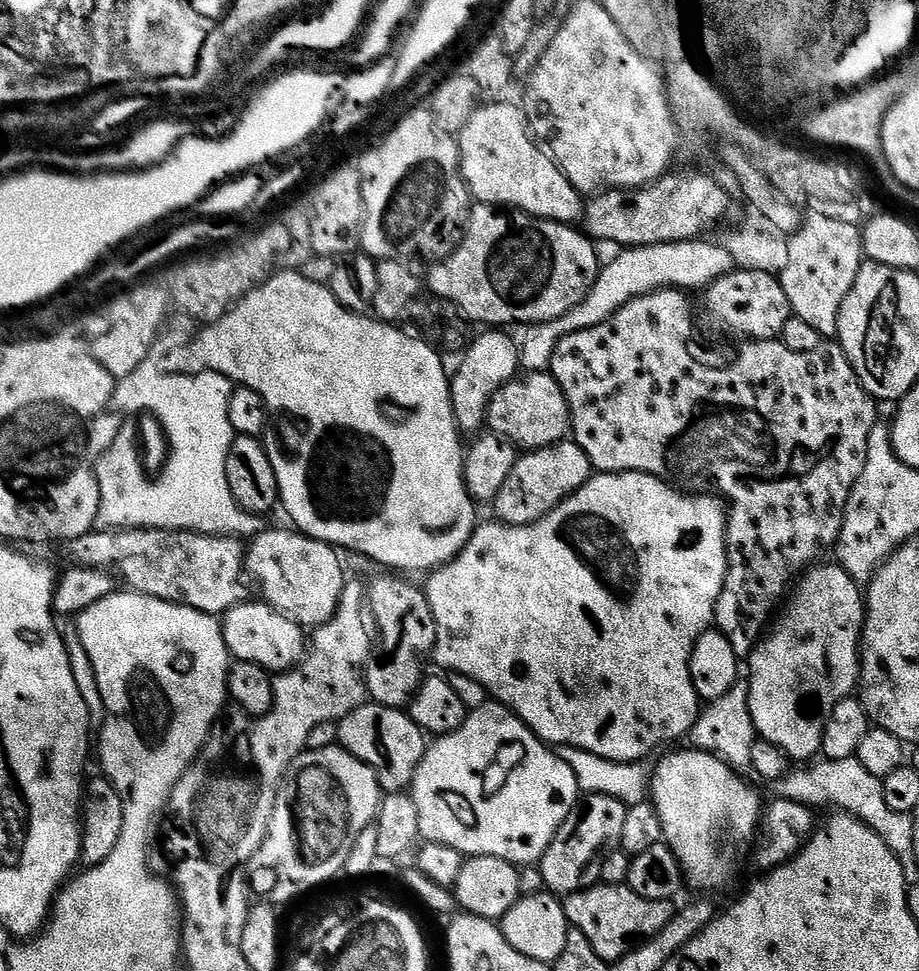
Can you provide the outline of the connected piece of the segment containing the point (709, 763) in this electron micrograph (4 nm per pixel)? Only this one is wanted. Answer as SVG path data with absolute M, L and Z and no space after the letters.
M699 750L690 752L672 752L656 770L651 773L650 803L658 810L658 818L662 818L664 843L668 845L678 858L680 869L684 871L687 887L692 888L724 888L731 878L726 857L718 856L716 847L744 848L753 843L752 834L748 830L732 828L732 804L748 804L752 800L752 788L744 781L745 777L732 768L726 761Z

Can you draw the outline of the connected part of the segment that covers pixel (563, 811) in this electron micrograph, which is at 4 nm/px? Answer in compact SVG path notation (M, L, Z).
M489 702L480 708L471 709L468 717L464 720L464 724L458 730L433 739L427 745L422 762L416 771L416 776L412 779L410 794L414 798L414 806L418 806L420 835L427 843L445 844L454 850L458 850L466 858L469 856L493 856L517 866L539 865L540 860L544 857L546 845L554 842L562 822L566 822L566 818L575 810L582 796L574 770L559 757L558 752L545 744L540 737L534 735L510 709L495 702Z

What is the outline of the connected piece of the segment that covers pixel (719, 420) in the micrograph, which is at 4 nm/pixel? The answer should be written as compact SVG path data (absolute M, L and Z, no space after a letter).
M661 288L658 292L634 298L626 306L618 309L606 322L598 326L580 328L574 334L562 338L552 355L550 375L558 382L568 403L572 415L571 435L574 437L574 443L584 451L586 458L590 458L597 473L645 472L647 476L656 476L685 494L708 494L713 491L712 487L716 487L715 491L730 505L727 509L728 573L724 579L722 594L716 603L714 628L728 639L730 646L734 646L736 657L747 658L765 635L769 627L768 619L771 618L772 611L773 616L777 611L776 603L780 599L785 599L793 581L817 559L815 556L823 548L831 549L839 541L846 502L866 466L870 430L874 430L878 422L878 404L862 386L854 366L839 343L822 342L818 350L810 350L810 354L794 354L794 350L786 350L786 346L781 344L779 339L707 344L700 337L700 332L692 321L692 304L684 296L687 295L683 291Z

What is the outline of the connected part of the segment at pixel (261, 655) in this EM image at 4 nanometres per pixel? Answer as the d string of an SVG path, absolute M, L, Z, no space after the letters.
M263 602L235 604L229 612L223 613L222 627L224 641L229 653L239 662L250 662L266 669L270 674L288 672L304 658L306 632L280 612L275 612Z

